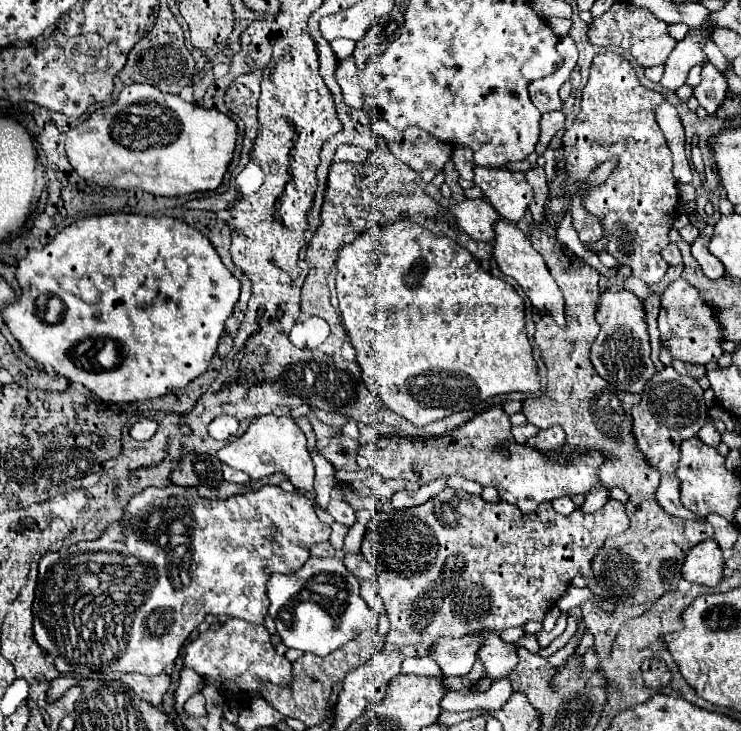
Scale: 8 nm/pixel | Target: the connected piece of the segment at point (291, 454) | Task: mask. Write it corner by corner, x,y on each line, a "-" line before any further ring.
270,414
256,418
240,438
232,440
218,452
218,458
232,468
246,472
254,480
274,472
282,472
296,488
312,490
314,464
306,446
306,436
292,418
276,418

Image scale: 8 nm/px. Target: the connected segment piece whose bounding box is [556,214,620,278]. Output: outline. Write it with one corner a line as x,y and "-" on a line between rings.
566,214
564,220
560,222
560,226
556,228
556,238
558,238
560,242
564,242
564,244
566,244
576,256
580,256
584,262
588,262
588,264
594,266
600,274
608,278
612,278
620,267
620,264
617,264
616,268
607,269
600,263
596,254
591,252
588,254
588,250
586,250
586,248
582,246
582,242
578,240
578,234
576,234
576,230
574,230
574,226
572,226
572,218
570,218
570,214

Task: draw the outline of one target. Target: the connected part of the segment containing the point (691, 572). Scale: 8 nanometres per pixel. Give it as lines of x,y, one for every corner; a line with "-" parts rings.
704,540
696,544
688,552
688,558
682,564
682,578
692,584
704,584
704,586
716,586
722,580
722,568
724,568
724,556
718,548
716,540

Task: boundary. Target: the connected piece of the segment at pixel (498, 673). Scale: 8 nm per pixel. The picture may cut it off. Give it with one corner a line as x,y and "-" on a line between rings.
480,630
478,634
484,636
484,642
476,652
476,658
484,666
484,678
490,678
492,682
508,678
508,672
512,672
512,668
516,668
518,664
516,646
504,642
500,634
492,630

